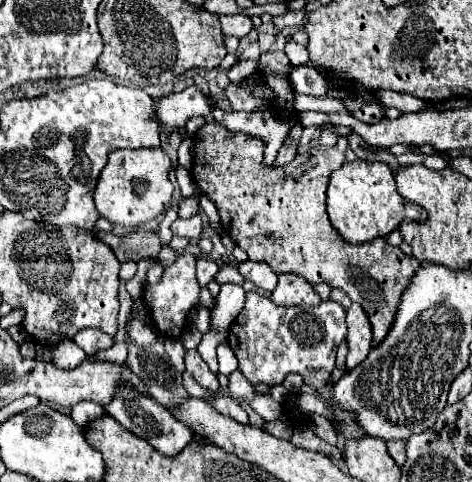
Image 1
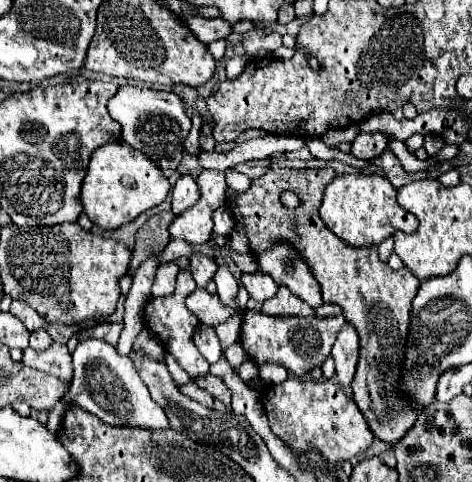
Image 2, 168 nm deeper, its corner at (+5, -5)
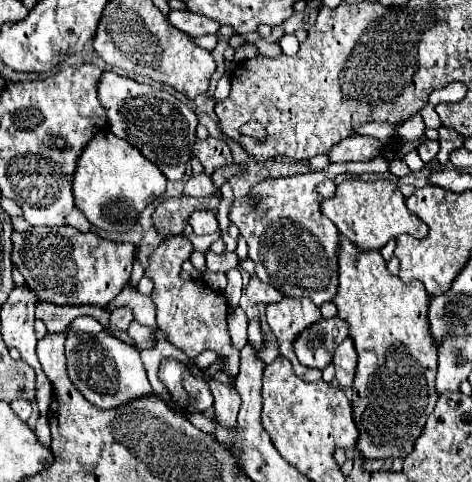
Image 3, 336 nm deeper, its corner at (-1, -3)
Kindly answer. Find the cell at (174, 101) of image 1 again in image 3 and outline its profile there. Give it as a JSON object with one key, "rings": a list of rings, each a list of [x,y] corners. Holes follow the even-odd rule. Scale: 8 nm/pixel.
{"rings":[[[103,71],[97,95],[107,115],[107,127],[113,135],[129,141],[155,163],[169,181],[181,181],[191,159],[191,149],[197,141],[197,115],[167,91],[157,91],[151,85],[137,83],[115,71]]]}

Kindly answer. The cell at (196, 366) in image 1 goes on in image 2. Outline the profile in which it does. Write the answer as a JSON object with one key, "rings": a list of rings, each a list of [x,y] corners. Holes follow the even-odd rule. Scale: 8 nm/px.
{"rings":[[[205,373],[205,375],[201,375],[201,377],[195,377],[193,381],[195,381],[195,385],[197,385],[199,389],[209,391],[213,397],[217,397],[217,399],[221,399],[225,405],[229,405],[229,401],[231,401],[231,391],[225,387],[225,383],[223,383],[219,377],[215,377],[215,375],[211,375],[211,373]]]}

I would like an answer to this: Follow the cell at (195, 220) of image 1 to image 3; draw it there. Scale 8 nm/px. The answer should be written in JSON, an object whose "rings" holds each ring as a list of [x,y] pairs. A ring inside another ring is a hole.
{"rings":[[[195,211],[189,219],[189,225],[193,227],[193,231],[197,235],[207,235],[207,233],[215,233],[219,229],[217,225],[217,217],[215,211]]]}

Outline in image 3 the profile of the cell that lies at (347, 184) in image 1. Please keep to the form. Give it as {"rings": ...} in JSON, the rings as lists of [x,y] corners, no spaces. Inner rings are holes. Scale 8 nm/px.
{"rings":[[[361,179],[343,181],[341,185],[337,185],[335,197],[325,199],[321,203],[321,213],[337,225],[343,237],[347,237],[353,245],[357,245],[363,251],[381,249],[389,239],[395,239],[401,233],[419,239],[429,233],[425,223],[407,209],[405,197],[401,195],[399,187],[393,181],[373,181],[373,183]]]}

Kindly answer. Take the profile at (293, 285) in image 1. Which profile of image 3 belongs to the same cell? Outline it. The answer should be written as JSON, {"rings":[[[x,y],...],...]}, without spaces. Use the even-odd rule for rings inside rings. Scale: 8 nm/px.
{"rings":[[[285,297],[279,303],[267,305],[267,323],[279,341],[281,355],[291,361],[295,375],[299,375],[303,381],[319,381],[321,371],[303,367],[293,353],[293,343],[303,329],[311,327],[319,319],[321,319],[321,311],[311,303],[311,299]]]}

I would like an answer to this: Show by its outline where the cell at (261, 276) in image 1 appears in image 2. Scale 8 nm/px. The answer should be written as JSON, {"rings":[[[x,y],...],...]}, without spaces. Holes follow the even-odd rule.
{"rings":[[[255,271],[255,273],[243,273],[241,275],[241,283],[245,285],[245,289],[249,291],[249,297],[255,301],[267,301],[277,293],[277,283],[273,281],[271,275],[265,275],[263,271]]]}

